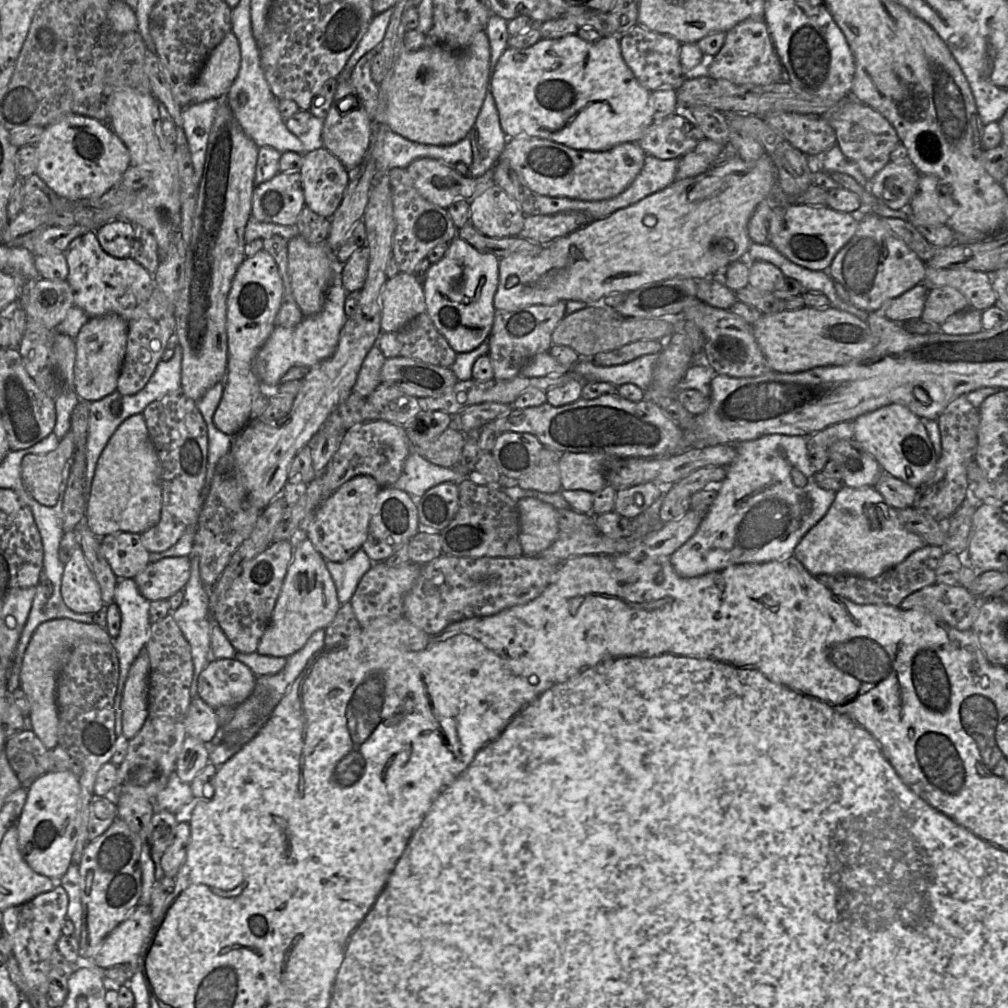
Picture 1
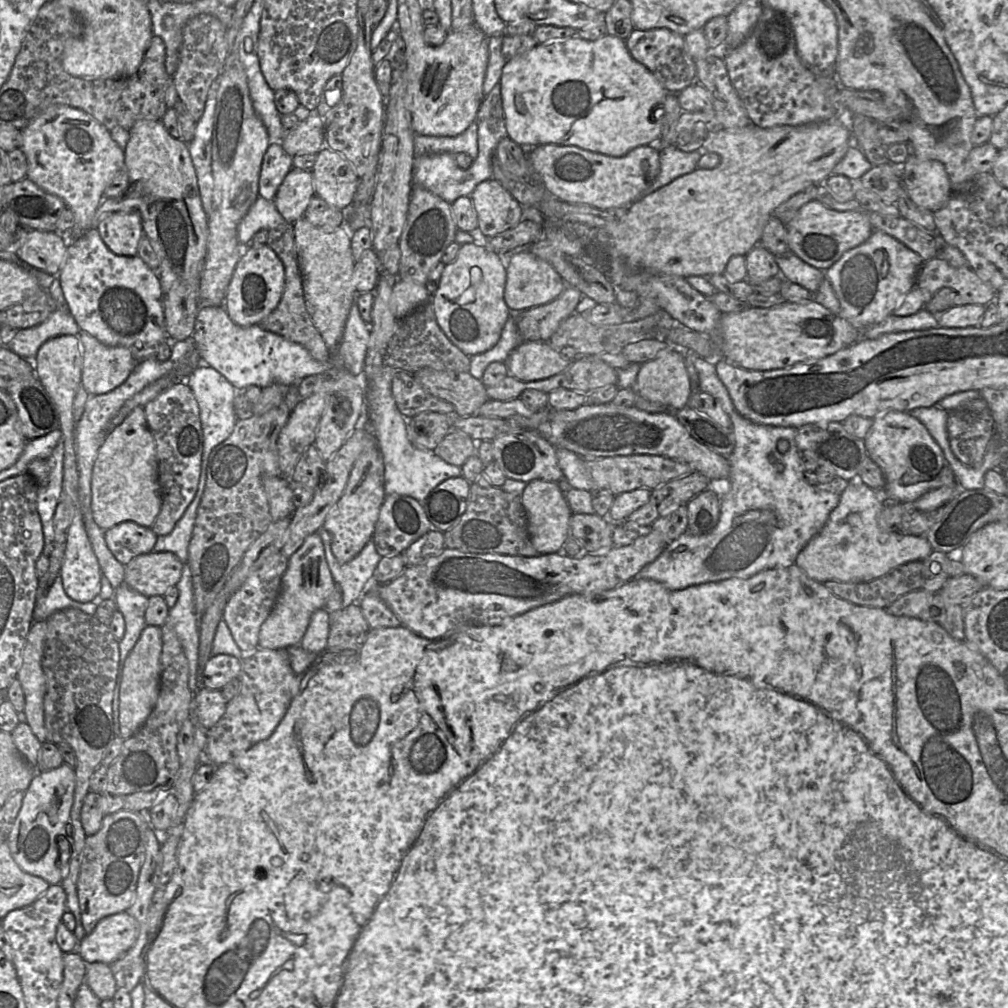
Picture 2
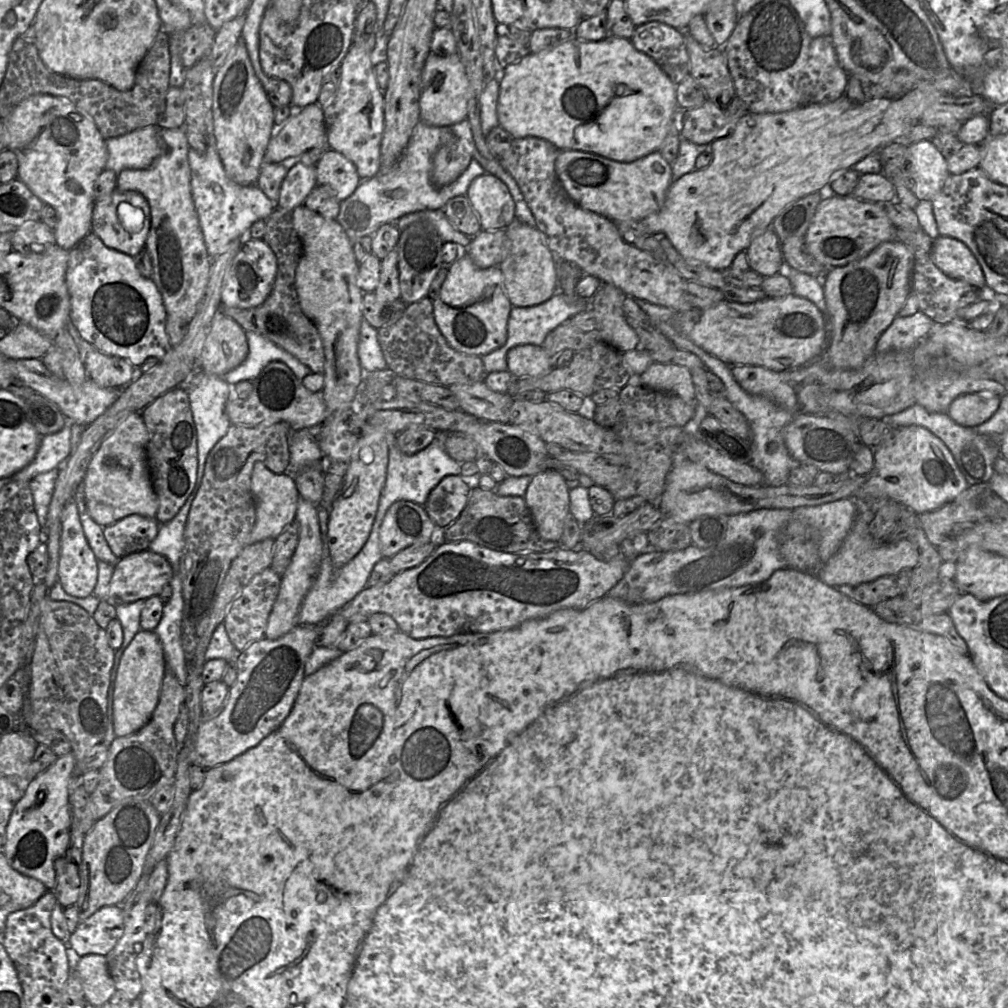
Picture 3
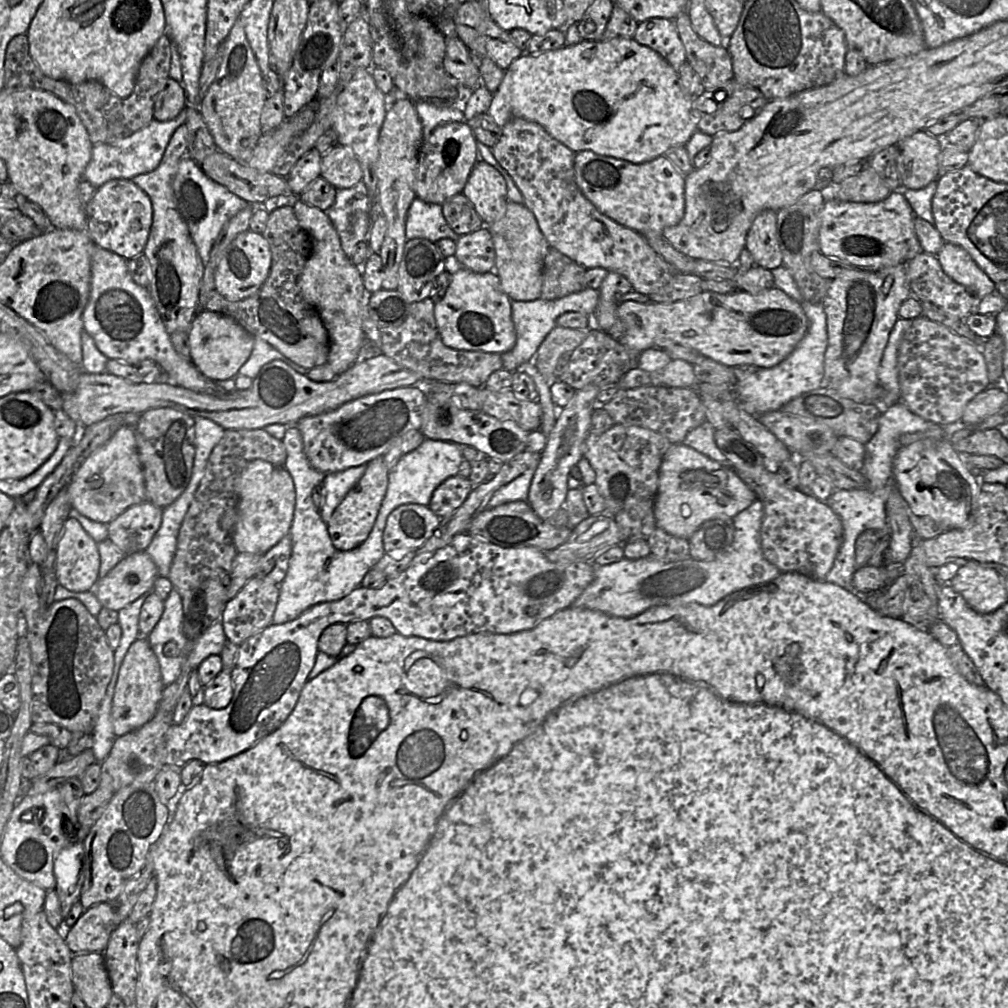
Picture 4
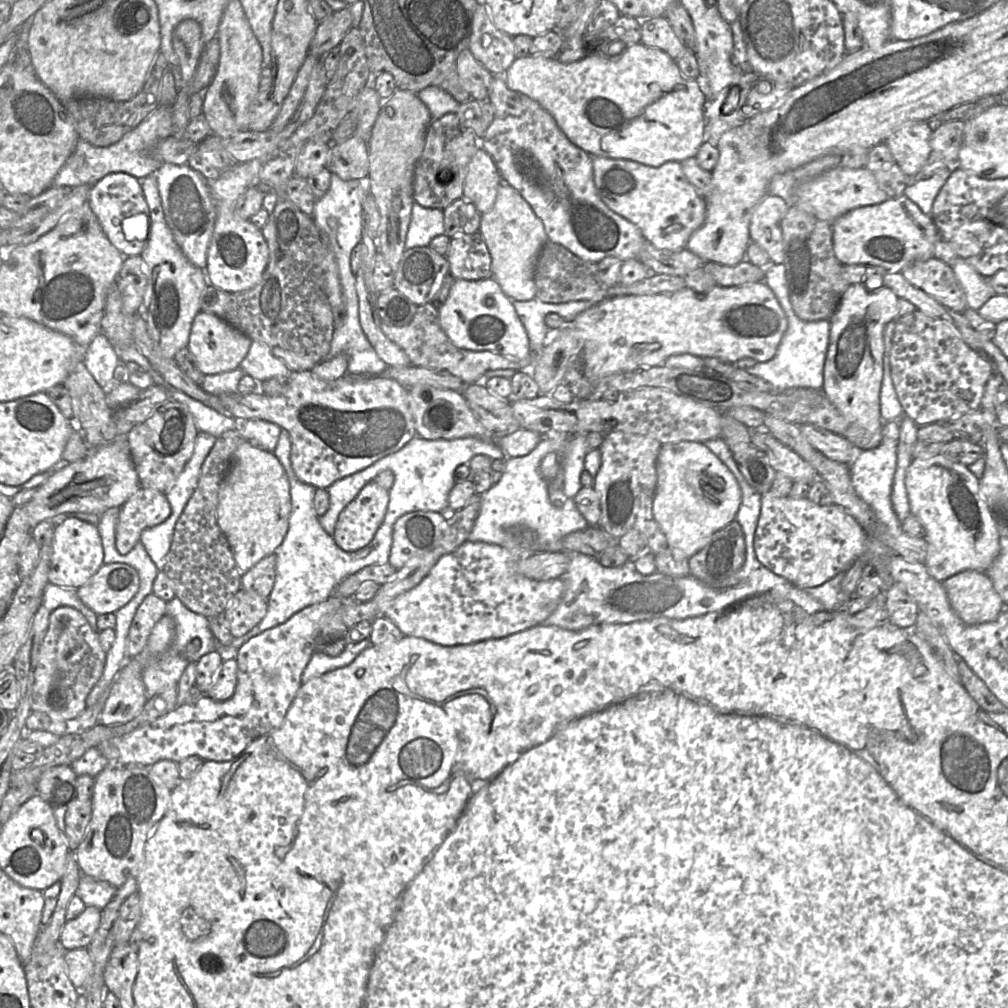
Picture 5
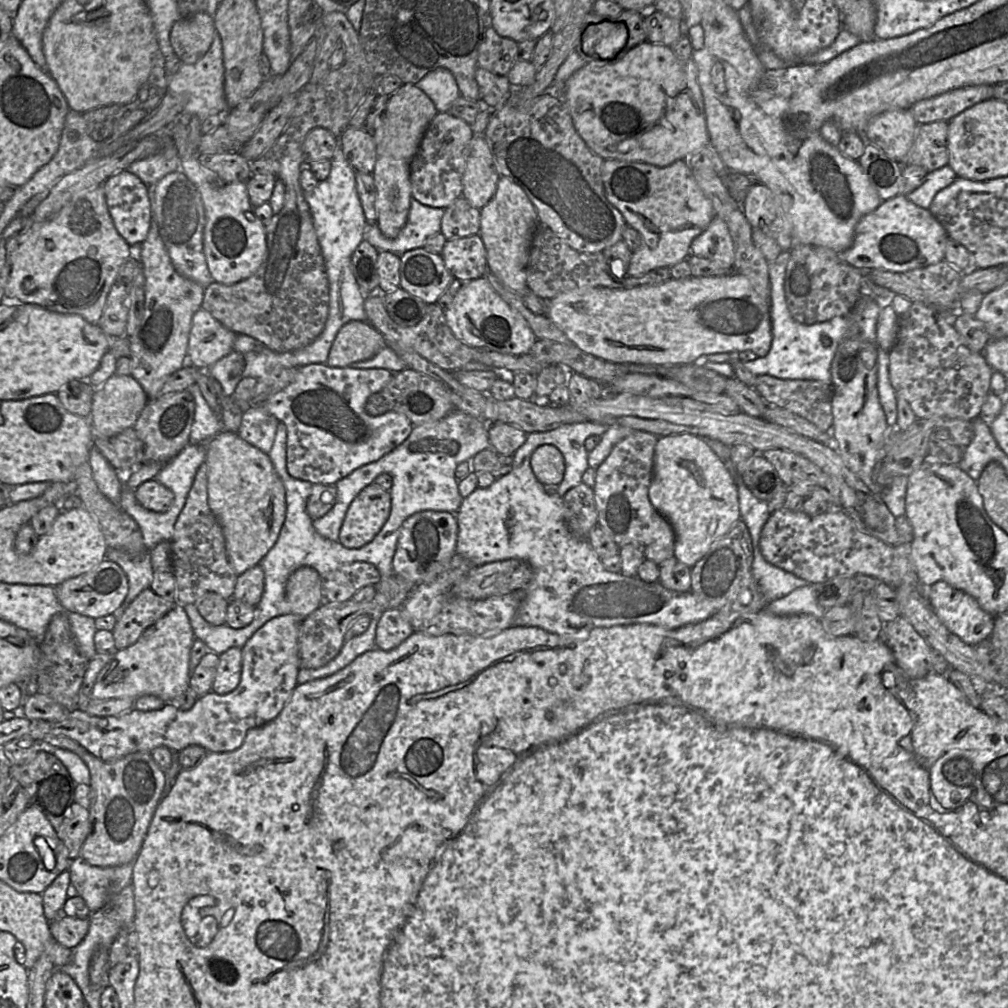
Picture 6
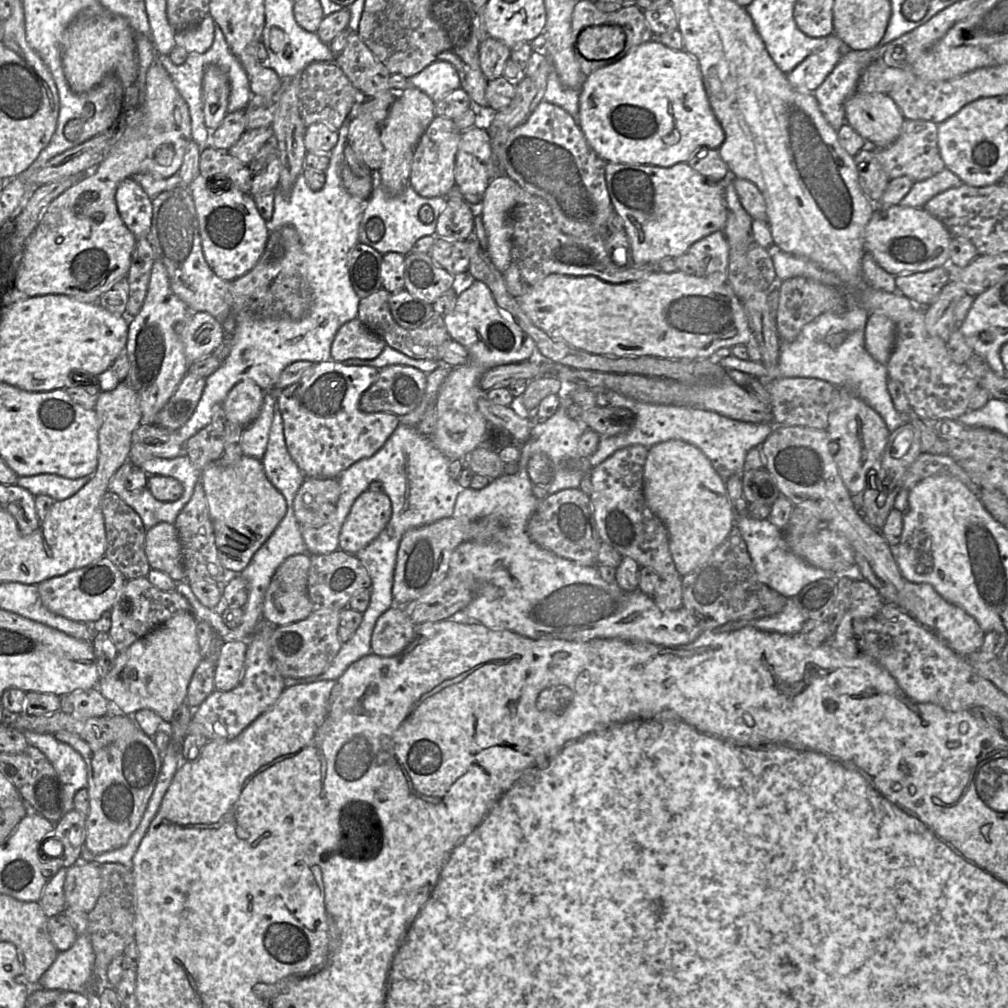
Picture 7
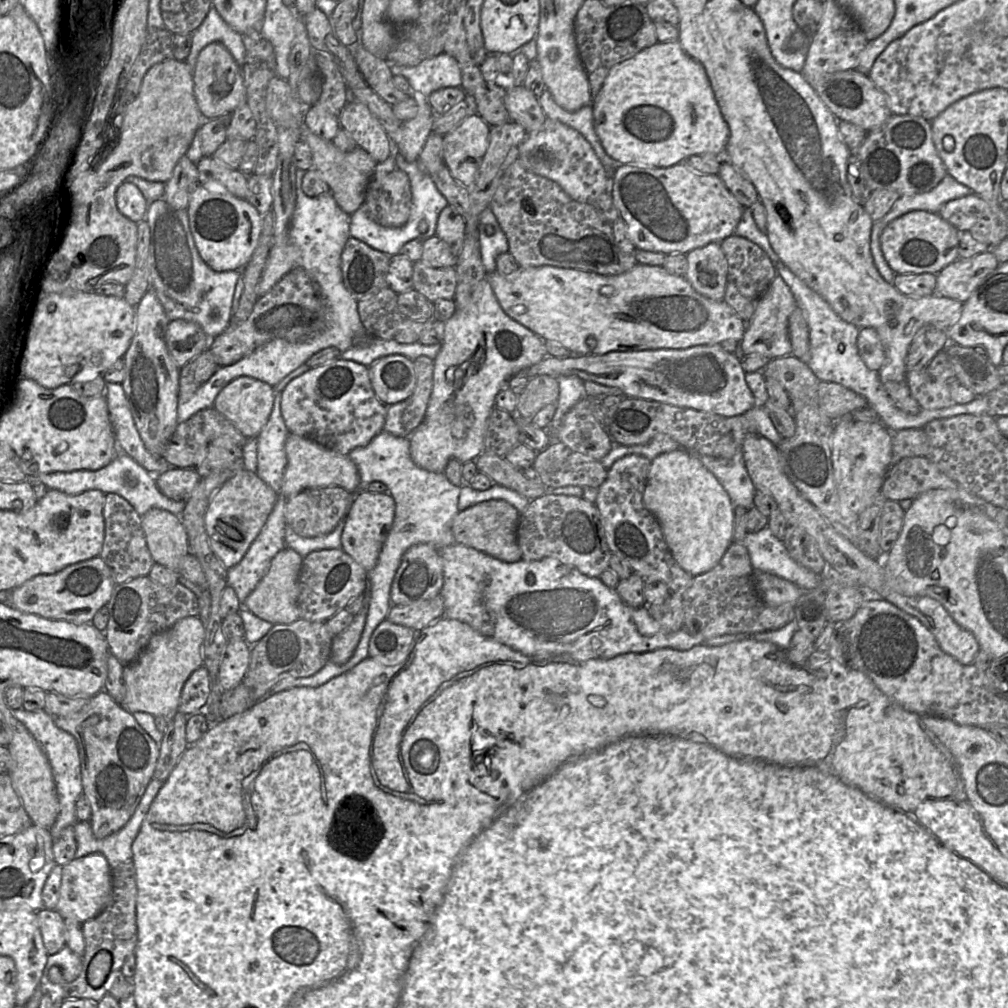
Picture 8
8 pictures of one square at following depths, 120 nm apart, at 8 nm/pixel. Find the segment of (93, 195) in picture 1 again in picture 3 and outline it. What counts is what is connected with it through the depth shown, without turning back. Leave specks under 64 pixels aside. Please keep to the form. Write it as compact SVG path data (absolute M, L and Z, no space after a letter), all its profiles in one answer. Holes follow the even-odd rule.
M47 94L24 99L2 122L8 134L8 149L18 160L17 179L56 211L56 244L71 250L91 232L93 186L106 168L106 140L84 111L67 99Z

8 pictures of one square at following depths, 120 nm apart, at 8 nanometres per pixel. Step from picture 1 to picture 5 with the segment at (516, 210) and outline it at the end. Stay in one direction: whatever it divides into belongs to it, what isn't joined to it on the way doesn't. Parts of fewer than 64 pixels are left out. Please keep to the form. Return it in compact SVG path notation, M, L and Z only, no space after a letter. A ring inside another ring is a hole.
M480 145L467 168L463 198L473 203L480 214L487 213L495 204L501 183L493 158Z

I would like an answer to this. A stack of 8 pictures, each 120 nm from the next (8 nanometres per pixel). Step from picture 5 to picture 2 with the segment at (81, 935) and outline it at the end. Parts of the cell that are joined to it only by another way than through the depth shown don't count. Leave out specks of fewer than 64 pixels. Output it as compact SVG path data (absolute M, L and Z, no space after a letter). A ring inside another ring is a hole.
M121 912L100 920L90 934L78 943L77 951L85 963L112 964L136 942L138 924L129 912Z

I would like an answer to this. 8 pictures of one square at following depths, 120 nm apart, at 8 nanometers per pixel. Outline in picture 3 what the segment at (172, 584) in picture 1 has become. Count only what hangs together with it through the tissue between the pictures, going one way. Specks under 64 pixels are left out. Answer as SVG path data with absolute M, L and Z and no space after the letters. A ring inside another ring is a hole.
M149 549L131 553L120 558L114 567L110 580L109 590L105 599L112 606L128 604L139 599L148 599L159 595L166 584L169 584L174 576L169 561L161 554Z

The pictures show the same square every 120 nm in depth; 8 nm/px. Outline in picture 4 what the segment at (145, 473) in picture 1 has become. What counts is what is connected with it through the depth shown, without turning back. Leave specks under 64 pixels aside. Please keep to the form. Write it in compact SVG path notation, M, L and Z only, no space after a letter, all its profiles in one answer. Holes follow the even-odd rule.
M120 427L108 442L97 448L76 470L67 485L72 508L85 517L108 524L132 505L147 500L135 428Z

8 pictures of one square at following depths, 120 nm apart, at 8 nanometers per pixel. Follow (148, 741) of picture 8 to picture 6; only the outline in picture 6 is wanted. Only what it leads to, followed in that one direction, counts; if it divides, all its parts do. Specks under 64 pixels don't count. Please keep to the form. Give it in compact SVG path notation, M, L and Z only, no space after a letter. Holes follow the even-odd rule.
M47 735L44 742L77 754L90 771L90 832L81 848L80 857L96 867L114 867L136 861L155 811L166 792L166 773L147 751L105 762L73 739Z

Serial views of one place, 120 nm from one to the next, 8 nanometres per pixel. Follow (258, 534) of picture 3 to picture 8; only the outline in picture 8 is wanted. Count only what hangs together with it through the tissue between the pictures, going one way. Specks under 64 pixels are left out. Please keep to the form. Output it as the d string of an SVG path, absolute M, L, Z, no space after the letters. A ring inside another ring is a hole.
M242 469L213 494L204 516L210 547L228 570L238 564L271 514L278 494L255 472Z

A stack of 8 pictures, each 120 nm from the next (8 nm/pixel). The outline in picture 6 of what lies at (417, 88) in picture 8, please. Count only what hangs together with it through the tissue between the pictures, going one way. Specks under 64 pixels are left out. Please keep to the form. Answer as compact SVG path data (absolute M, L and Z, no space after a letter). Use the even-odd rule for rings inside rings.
M438 68L415 84L432 100L438 112L448 112L452 102L460 96L460 91L453 74Z

